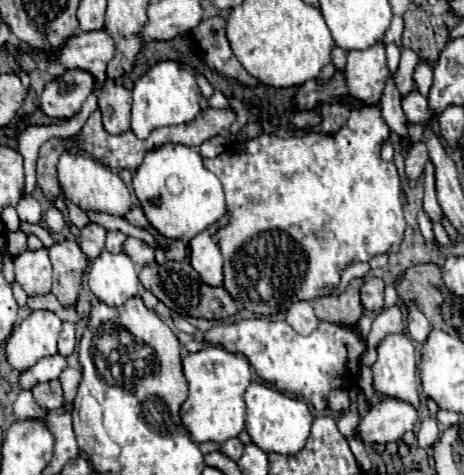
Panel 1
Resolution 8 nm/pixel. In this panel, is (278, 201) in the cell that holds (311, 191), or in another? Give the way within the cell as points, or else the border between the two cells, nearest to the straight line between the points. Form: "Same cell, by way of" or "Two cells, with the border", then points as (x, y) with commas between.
Same cell, by way of (293, 207)

